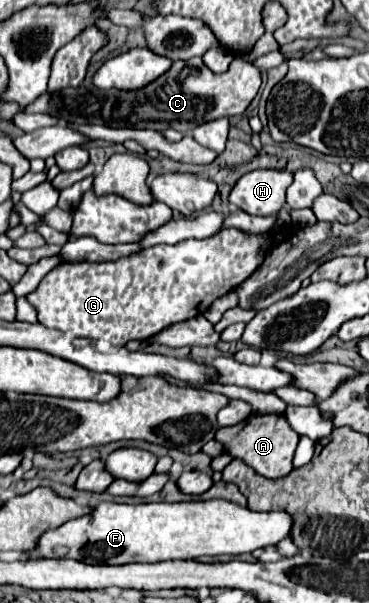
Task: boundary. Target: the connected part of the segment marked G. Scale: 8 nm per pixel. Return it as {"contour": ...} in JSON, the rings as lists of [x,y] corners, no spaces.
{"contour":[[[293,225],[279,229],[277,233],[259,235],[245,233],[241,229],[223,229],[209,239],[187,239],[175,245],[155,245],[143,249],[139,255],[123,257],[111,263],[63,263],[47,273],[39,287],[27,295],[27,299],[37,307],[39,323],[45,327],[53,327],[75,337],[105,339],[111,345],[125,345],[131,339],[145,341],[169,325],[205,313],[215,299],[237,289],[239,283],[245,281],[263,263],[267,251],[273,245],[287,241],[287,237],[291,237],[295,231],[297,229]]]}

